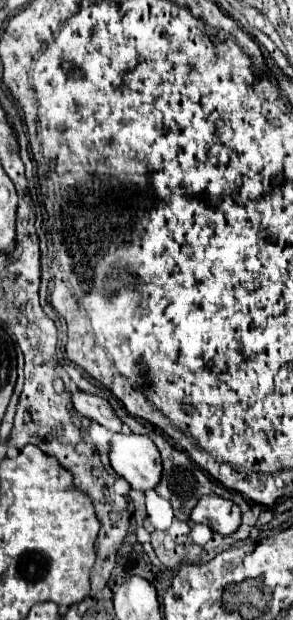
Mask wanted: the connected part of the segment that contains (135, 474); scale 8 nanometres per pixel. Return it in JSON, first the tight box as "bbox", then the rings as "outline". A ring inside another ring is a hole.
{"bbox":[110,434,162,492],"outline":[[[114,434],[110,462],[116,474],[140,492],[156,488],[162,478],[160,452],[148,436]]]}

